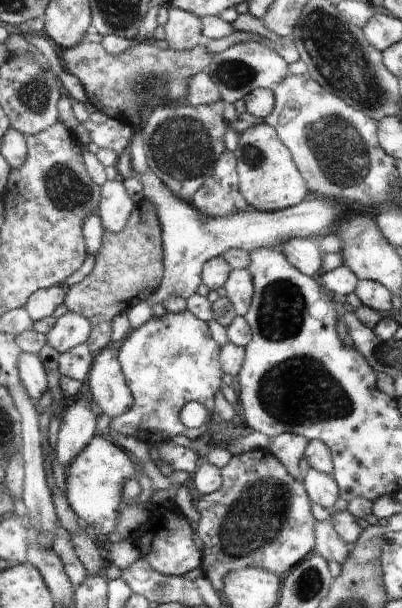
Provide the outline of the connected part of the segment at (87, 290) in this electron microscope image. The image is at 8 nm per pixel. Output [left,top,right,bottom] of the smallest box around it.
[66,199,166,357]

